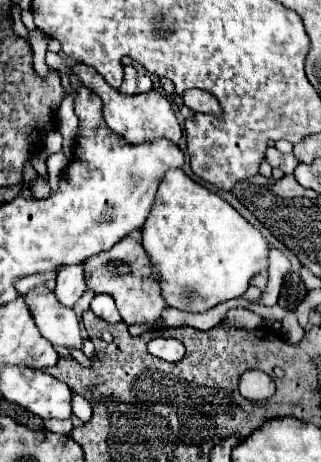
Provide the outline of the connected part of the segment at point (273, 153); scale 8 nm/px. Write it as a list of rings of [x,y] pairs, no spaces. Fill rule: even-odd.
[[[268,147],[265,157],[272,168],[283,169],[285,173],[293,173],[295,165],[299,163],[299,161],[293,157],[293,153],[281,153],[276,147]]]

